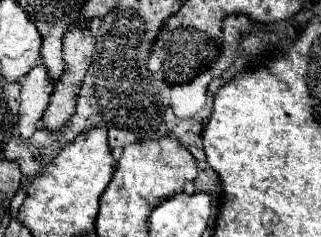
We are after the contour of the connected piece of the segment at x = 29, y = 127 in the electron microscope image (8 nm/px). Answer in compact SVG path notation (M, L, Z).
M37 64L27 76L19 80L21 88L21 106L19 106L19 140L25 142L37 130L37 122L41 120L49 96L53 92L53 82L49 80L45 66Z

